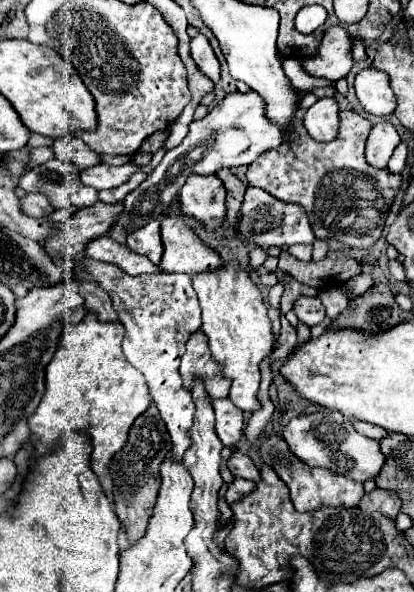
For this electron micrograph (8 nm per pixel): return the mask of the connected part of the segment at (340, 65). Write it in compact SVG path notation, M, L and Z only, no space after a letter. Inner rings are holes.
M342 26L326 28L316 54L302 60L306 74L328 78L332 82L346 78L352 64L352 36Z

